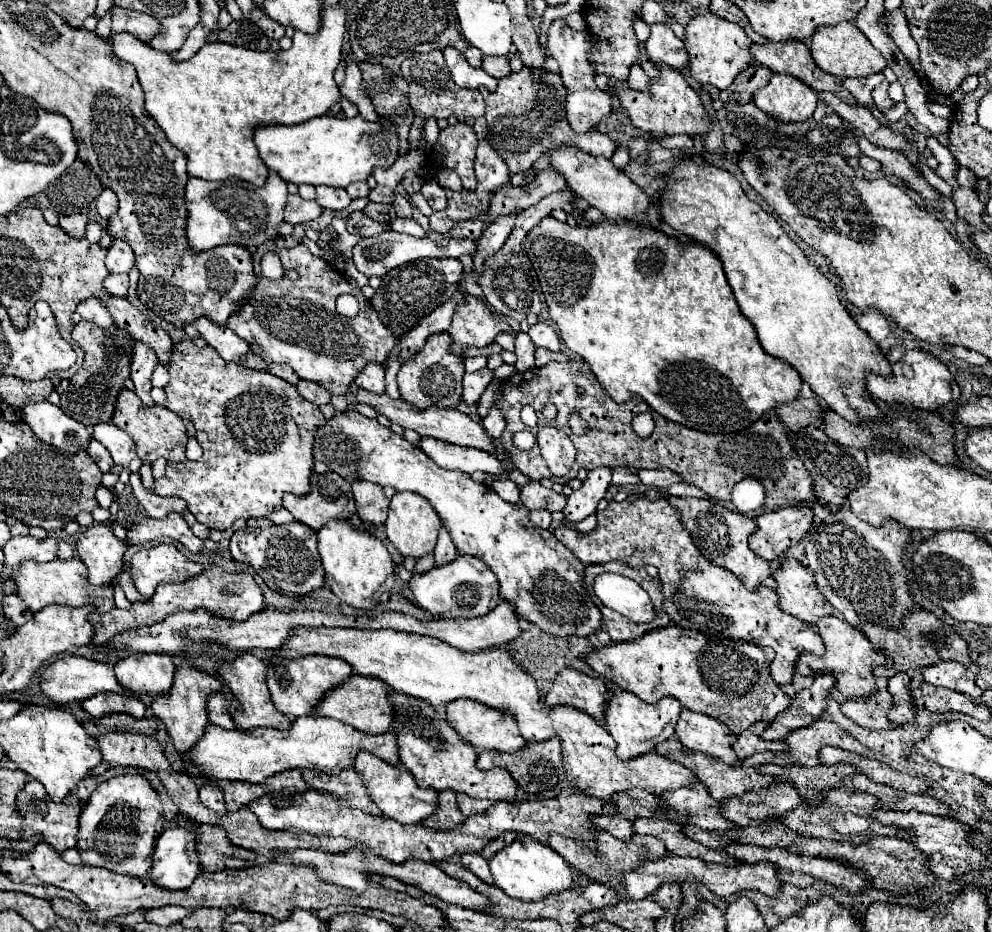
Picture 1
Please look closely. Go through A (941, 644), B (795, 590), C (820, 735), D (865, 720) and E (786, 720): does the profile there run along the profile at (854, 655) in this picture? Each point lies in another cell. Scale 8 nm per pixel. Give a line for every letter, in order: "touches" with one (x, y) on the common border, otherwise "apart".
A: touches (875, 647)
B: touches (823, 617)
C: apart
D: touches (864, 699)
E: touches (828, 673)

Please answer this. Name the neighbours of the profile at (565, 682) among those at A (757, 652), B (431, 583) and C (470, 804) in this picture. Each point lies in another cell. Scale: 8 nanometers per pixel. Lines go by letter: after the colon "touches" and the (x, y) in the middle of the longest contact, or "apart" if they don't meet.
A: touches (602, 678)
B: apart
C: apart

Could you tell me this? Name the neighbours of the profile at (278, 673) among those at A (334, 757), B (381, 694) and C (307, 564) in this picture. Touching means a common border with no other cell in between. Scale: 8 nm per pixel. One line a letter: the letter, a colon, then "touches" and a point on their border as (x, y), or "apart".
A: touches (303, 715)
B: touches (331, 691)
C: apart

